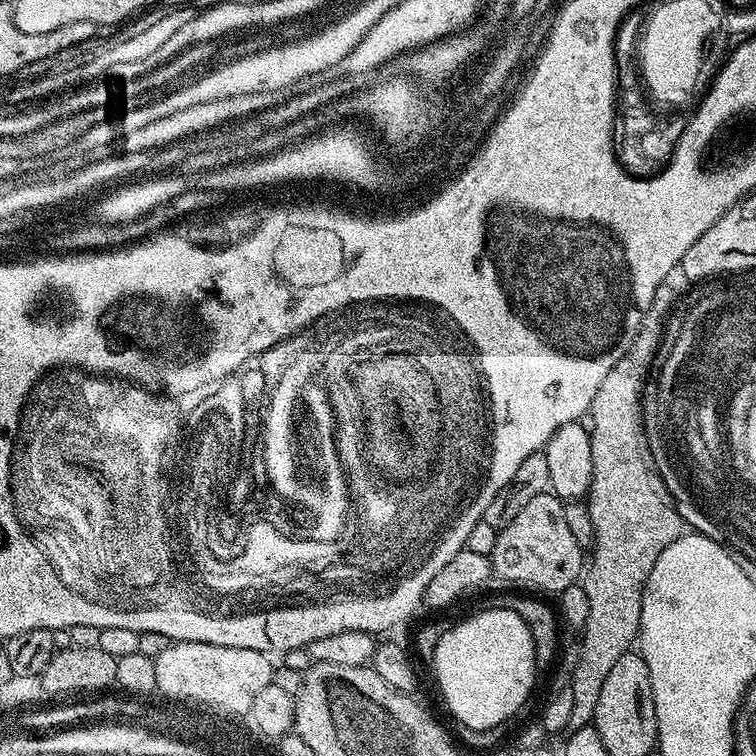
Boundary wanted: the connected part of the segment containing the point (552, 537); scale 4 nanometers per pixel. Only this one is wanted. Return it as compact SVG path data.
M551 491L538 494L538 498L530 498L530 502L526 502L519 511L518 518L496 533L490 557L493 573L512 584L521 584L524 587L521 589L537 588L540 592L552 594L577 583L581 579L586 556L580 544L574 542L574 534L570 534L564 506L565 501Z

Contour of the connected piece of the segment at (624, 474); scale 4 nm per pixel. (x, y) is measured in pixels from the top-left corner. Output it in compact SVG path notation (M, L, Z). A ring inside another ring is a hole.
M640 340L640 344L632 343L624 357L604 372L602 386L598 386L598 394L594 394L592 399L592 424L590 423L588 437L592 481L586 497L592 523L592 547L586 579L582 584L586 590L586 598L590 598L590 618L586 618L586 626L582 629L581 636L584 637L580 640L580 653L577 654L576 665L572 668L570 691L574 694L574 710L570 710L569 729L586 728L591 725L594 706L598 706L598 693L606 683L614 662L618 662L618 658L622 658L622 654L629 652L637 643L640 635L644 584L650 578L650 570L654 570L658 554L662 554L662 550L666 550L670 542L674 542L686 532L684 520L678 514L666 490L666 482L662 482L656 469L657 457L652 456L651 450L648 449L648 440L644 437L644 412L640 409L640 395L644 392L648 371L652 372L654 368L654 362L648 359L648 348L652 348L652 340Z

